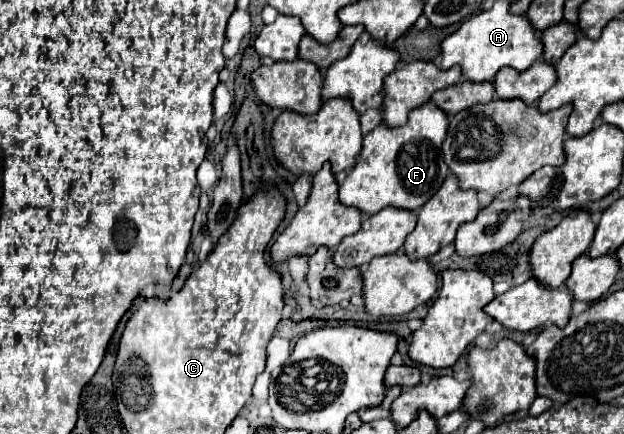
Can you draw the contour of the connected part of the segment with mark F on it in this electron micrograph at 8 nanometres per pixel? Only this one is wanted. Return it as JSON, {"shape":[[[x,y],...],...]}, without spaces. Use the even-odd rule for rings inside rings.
{"shape":[[[430,101],[422,107],[416,107],[410,113],[408,123],[402,127],[388,127],[380,123],[364,137],[358,163],[340,185],[340,201],[344,205],[354,205],[362,213],[370,215],[388,205],[418,211],[438,191],[450,173],[450,167],[446,161],[442,161],[442,141],[446,139],[446,129],[448,113],[434,109]]]}

